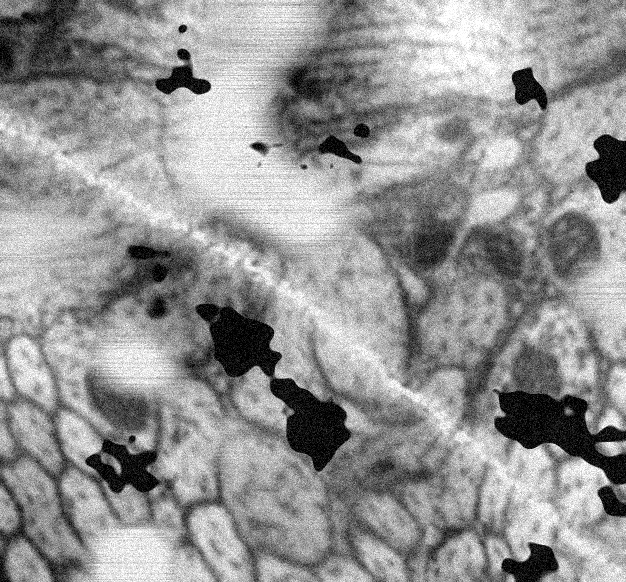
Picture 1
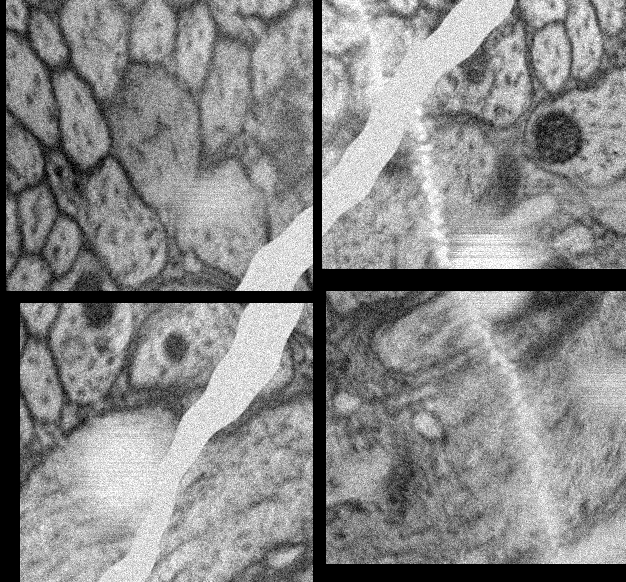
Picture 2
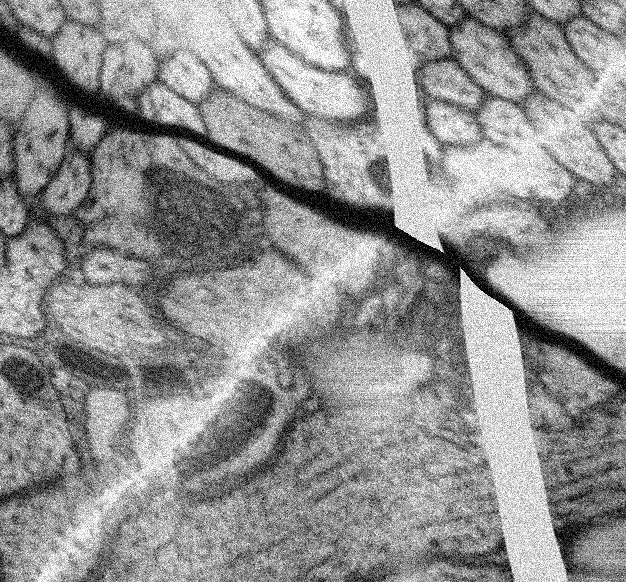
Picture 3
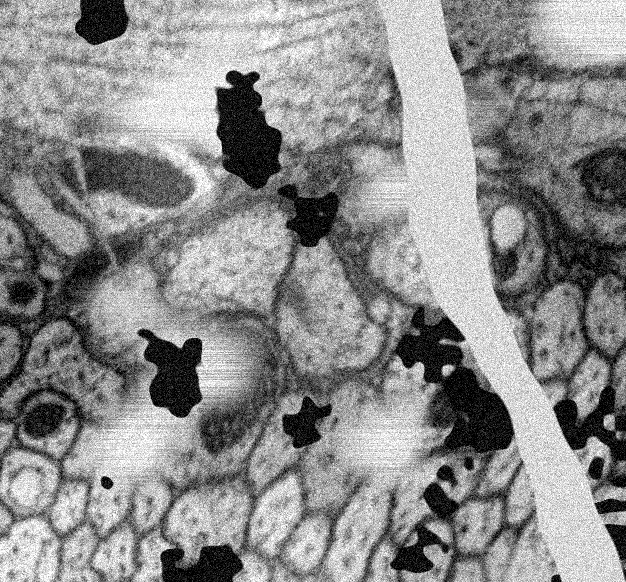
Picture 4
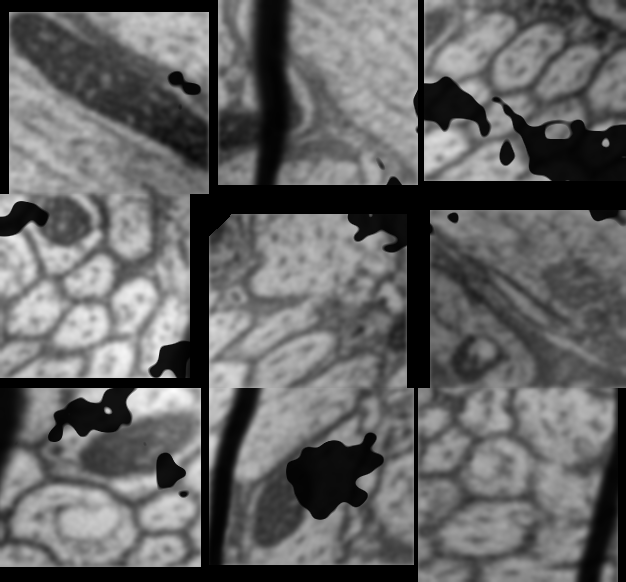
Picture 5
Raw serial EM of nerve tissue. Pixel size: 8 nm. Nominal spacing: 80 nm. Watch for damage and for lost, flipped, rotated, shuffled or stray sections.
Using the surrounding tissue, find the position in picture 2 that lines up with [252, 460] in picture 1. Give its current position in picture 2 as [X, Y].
[158, 171]

